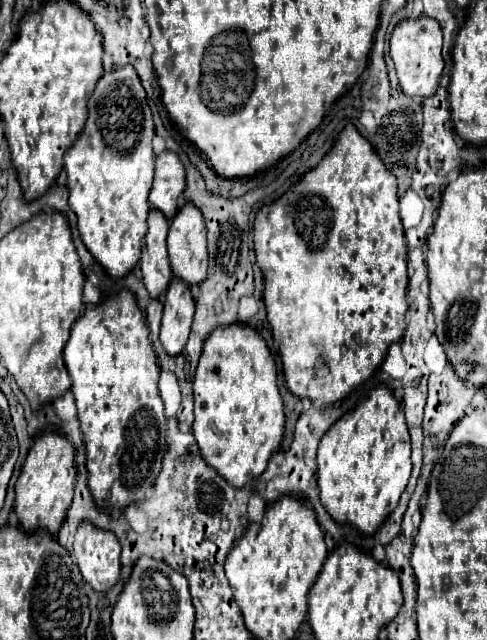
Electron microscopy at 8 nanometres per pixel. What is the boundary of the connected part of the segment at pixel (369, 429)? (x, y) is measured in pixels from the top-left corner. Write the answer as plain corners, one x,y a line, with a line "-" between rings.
378,386
354,412
342,416
318,446
318,492
338,524
354,526
362,536
374,534
396,508
412,472
410,434
400,402
392,390

